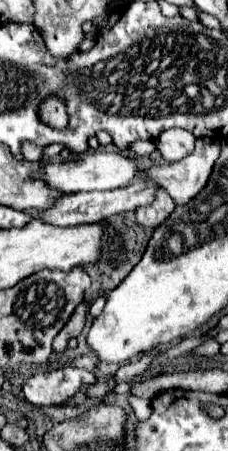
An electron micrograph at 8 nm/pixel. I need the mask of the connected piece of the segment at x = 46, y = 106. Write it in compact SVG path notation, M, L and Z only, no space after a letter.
M50 95L42 101L42 105L38 107L40 113L40 121L50 125L52 129L64 129L68 127L68 113L66 113L66 105L64 99L58 95Z

